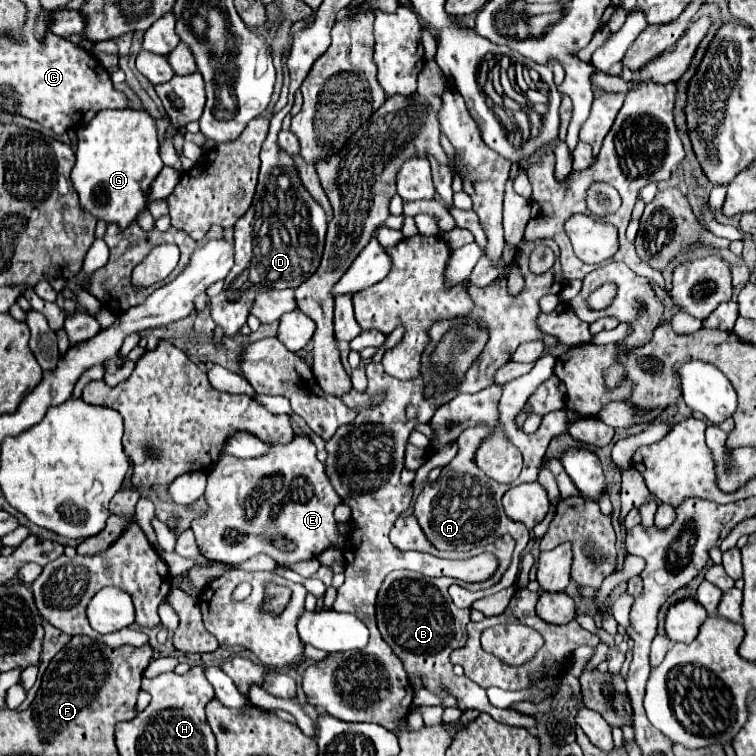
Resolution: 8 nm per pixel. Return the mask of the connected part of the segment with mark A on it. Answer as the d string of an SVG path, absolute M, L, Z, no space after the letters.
M481 424L470 427L461 433L457 439L457 443L459 443L457 457L447 467L443 467L437 481L427 483L423 487L423 491L417 495L417 499L413 503L413 515L417 517L427 541L433 547L441 549L441 551L467 551L467 549L473 549L473 547L479 547L479 545L489 545L505 533L513 535L513 539L517 541L517 547L515 547L515 555L513 555L509 571L497 583L497 591L501 591L505 587L511 587L517 579L519 563L521 563L523 551L529 543L529 529L521 523L511 521L503 511L501 497L505 495L505 491L511 485L503 485L503 483L497 483L497 481L489 479L475 465L477 445L483 439L487 439L490 433L490 427Z

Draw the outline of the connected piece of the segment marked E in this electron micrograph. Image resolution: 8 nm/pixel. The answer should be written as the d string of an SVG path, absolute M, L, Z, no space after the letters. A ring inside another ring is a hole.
M295 435L291 443L271 443L271 451L255 459L237 459L221 455L217 465L207 473L207 511L193 519L191 529L197 539L197 547L203 557L223 563L241 563L259 553L267 553L279 563L299 563L305 559L315 559L329 547L345 544L347 534L337 531L333 515L335 505L341 497L331 487L325 465L315 457L317 449L305 435Z

